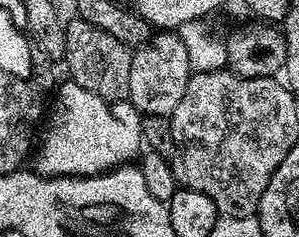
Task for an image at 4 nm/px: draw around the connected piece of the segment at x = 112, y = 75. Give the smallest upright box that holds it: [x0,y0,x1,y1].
[64,16,133,102]

